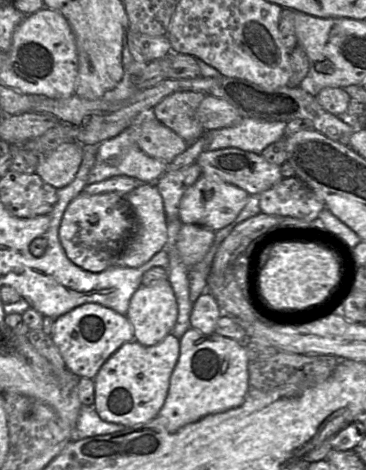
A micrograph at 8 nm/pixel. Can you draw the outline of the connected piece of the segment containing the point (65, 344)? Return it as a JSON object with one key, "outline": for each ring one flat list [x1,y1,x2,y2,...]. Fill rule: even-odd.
{"outline":[[95,303,82,304,55,319,51,335,65,367,79,378,94,379,104,362,124,343,134,340,134,330,125,315]]}

